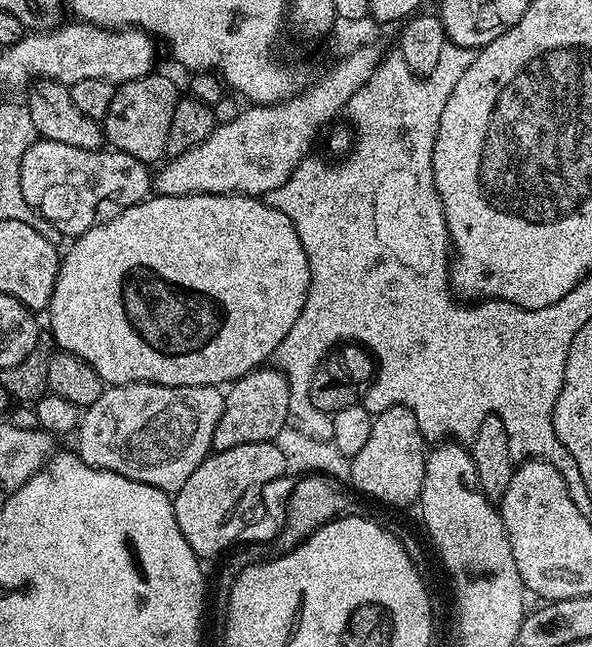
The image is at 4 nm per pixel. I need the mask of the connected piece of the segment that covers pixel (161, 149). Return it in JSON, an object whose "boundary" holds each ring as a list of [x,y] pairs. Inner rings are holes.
{"boundary":[[[149,74],[119,85],[114,102],[110,102],[110,110],[106,110],[102,121],[107,143],[115,151],[130,154],[149,166],[165,159],[170,122],[174,122],[176,103],[182,98],[182,92],[176,89],[170,77],[156,75]]]}

